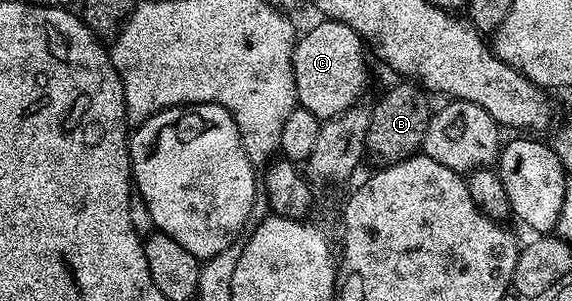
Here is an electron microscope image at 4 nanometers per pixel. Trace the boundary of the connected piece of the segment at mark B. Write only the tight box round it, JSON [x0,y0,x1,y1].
[366,79,432,163]

